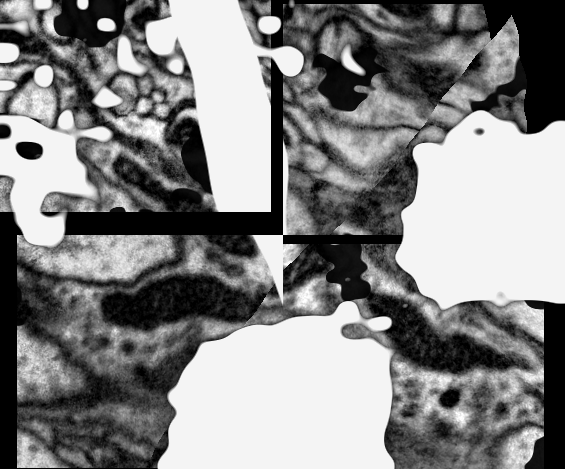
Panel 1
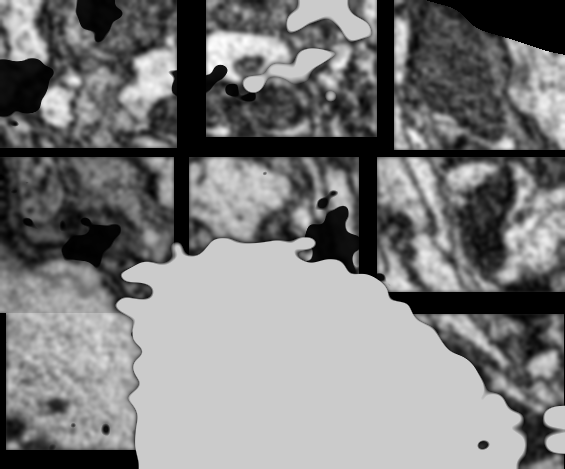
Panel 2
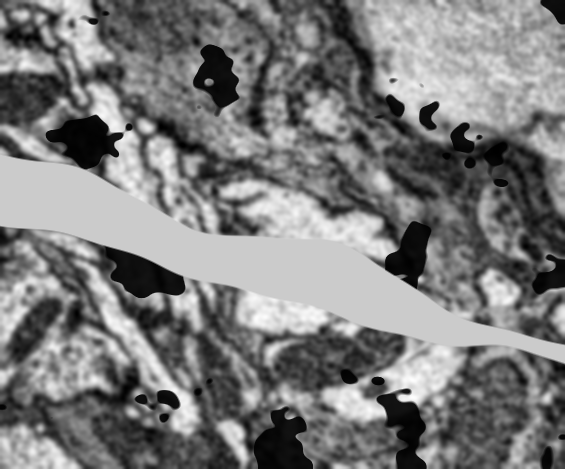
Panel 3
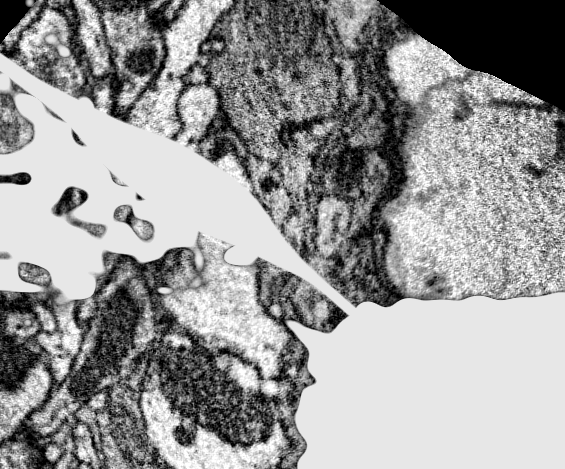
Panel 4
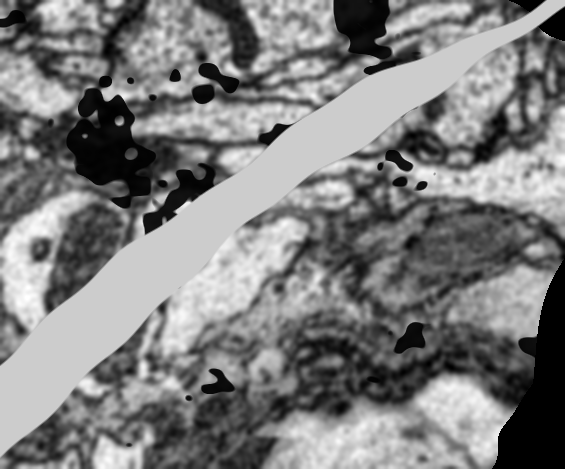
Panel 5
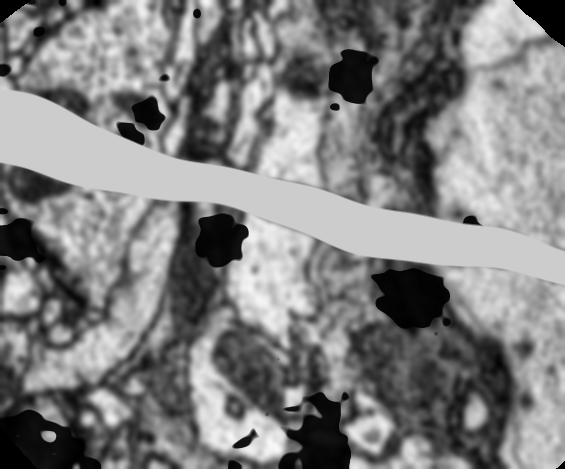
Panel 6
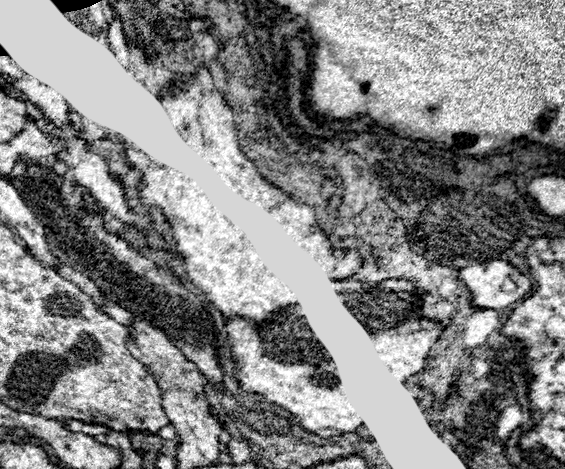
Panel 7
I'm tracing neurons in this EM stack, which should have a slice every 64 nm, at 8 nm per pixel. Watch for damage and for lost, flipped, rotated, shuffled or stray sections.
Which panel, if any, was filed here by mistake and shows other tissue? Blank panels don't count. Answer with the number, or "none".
1

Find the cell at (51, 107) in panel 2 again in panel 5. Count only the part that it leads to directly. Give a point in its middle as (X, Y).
(110, 459)

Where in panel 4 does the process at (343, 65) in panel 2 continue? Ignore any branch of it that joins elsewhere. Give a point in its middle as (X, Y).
(97, 402)

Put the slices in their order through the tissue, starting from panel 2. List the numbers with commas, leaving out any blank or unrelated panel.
2, 3, 4, 5, 6, 7

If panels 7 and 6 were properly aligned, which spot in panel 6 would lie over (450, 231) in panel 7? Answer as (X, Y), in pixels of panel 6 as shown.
(378, 354)

